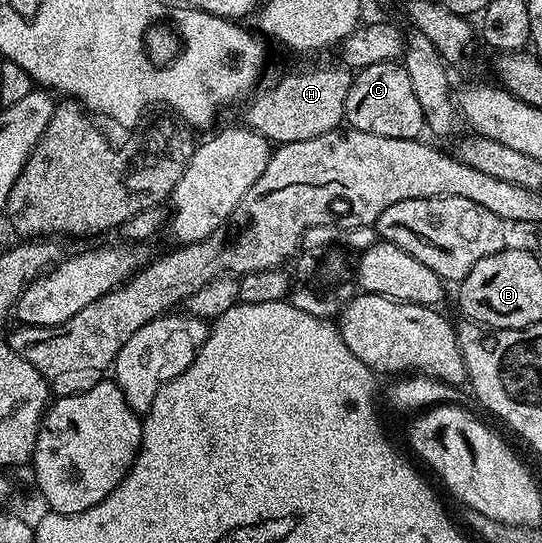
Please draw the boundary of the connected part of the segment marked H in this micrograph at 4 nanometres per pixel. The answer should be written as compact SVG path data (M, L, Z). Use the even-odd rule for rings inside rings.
M344 64L337 66L305 66L302 70L293 70L285 74L274 86L265 91L254 93L248 99L249 107L245 110L244 125L259 132L273 144L298 142L299 140L315 140L315 136L323 136L323 132L338 129L345 122L345 105L347 92L353 83L354 71Z

